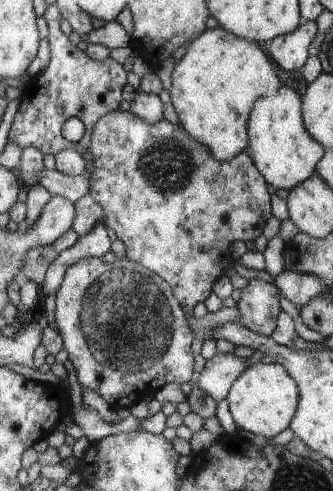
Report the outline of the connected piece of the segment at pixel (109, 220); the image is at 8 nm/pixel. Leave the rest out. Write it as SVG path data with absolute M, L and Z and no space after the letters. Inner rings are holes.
M114 111L110 115L106 115L98 121L94 127L93 138L90 143L90 153L94 159L94 173L89 174L90 179L90 195L102 206L106 211L104 215L103 225L106 228L112 229L118 236L118 240L124 243L126 248L126 257L128 261L142 265L149 271L156 273L161 279L164 279L170 287L174 298L179 302L179 305L186 311L187 314L194 313L194 305L202 303L210 293L212 293L212 285L214 281L224 275L226 267L232 264L230 257L230 245L234 241L255 241L258 235L262 235L262 225L268 217L272 217L270 211L270 193L268 193L268 185L264 181L265 177L261 175L260 169L256 167L254 160L245 151L230 161L221 161L209 152L209 149L204 144L198 143L193 139L180 124L174 125L165 118L160 123L146 123L146 120L140 119L131 111Z

